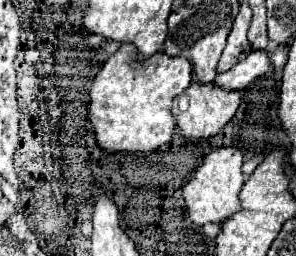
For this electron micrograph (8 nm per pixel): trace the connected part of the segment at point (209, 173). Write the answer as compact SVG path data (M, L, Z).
M222 146L216 148L206 156L206 162L196 170L194 178L184 186L184 200L188 214L194 224L202 226L208 222L224 222L228 216L240 210L240 190L244 184L244 174L242 174L242 152L232 146Z

